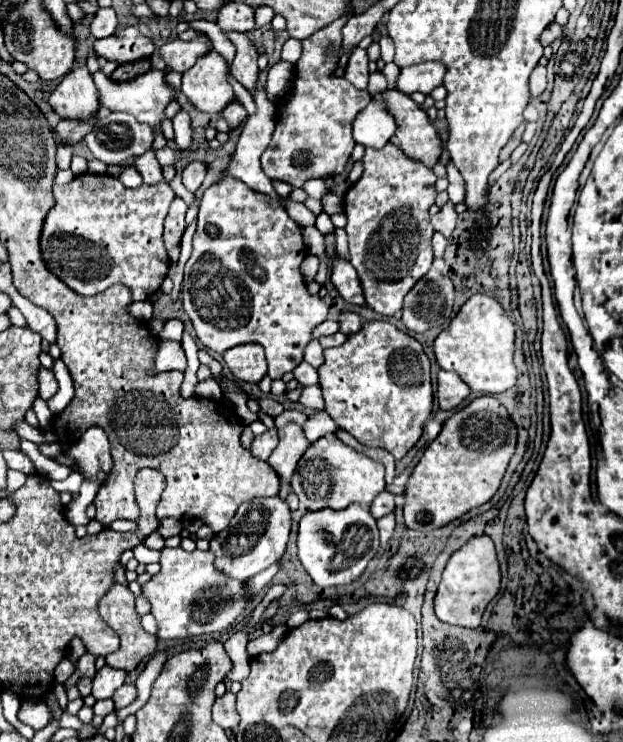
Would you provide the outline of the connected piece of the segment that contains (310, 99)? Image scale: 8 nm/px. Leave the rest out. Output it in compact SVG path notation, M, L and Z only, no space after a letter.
M350 7L349 11L336 19L332 25L316 31L312 37L302 41L302 57L296 63L296 77L290 93L278 103L278 113L276 113L276 129L272 135L272 143L268 149L262 153L262 169L270 179L280 179L290 183L292 187L300 187L304 181L314 179L314 177L328 177L344 171L344 165L354 149L354 139L352 139L352 123L356 115L372 101L368 91L360 91L352 87L346 79L334 79L332 73L338 63L338 47L340 47L340 29L346 25L353 15Z

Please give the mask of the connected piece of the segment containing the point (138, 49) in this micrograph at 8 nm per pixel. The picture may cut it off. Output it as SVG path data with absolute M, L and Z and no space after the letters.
M126 27L122 33L112 35L108 39L94 41L94 53L116 63L130 63L142 57L150 57L154 51L152 39L140 35L136 27Z

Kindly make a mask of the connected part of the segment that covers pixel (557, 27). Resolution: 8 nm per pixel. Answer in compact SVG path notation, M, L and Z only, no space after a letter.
M550 23L544 31L542 31L542 37L540 37L540 43L542 45L550 45L552 41L556 41L558 37L562 37L562 25L560 23Z

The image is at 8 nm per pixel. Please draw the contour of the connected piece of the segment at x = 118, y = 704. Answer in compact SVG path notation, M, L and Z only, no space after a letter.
M122 685L120 689L116 689L112 699L115 704L115 709L121 709L126 707L128 703L132 703L136 697L136 691L134 691L134 685Z

